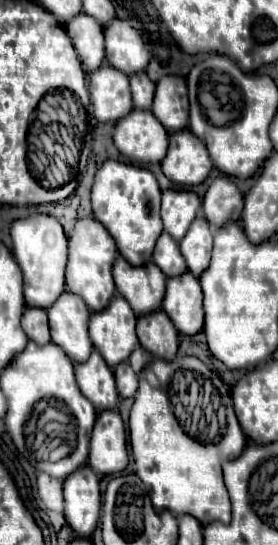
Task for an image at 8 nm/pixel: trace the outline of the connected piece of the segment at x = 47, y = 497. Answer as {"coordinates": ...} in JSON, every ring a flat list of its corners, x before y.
{"coordinates":[[39,474,37,488,39,488,41,500,49,510,63,512,63,480,51,478,49,474]]}

